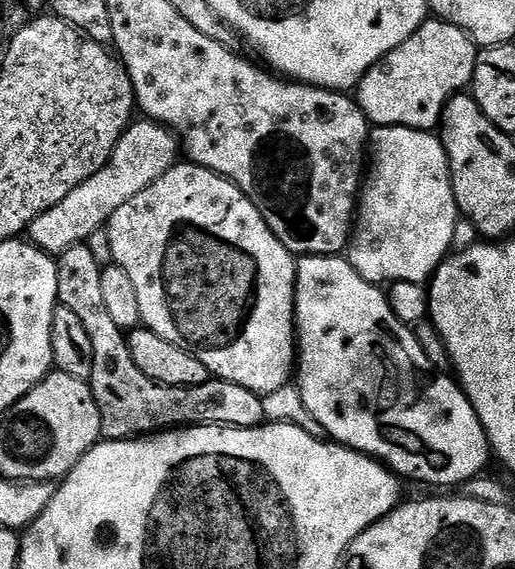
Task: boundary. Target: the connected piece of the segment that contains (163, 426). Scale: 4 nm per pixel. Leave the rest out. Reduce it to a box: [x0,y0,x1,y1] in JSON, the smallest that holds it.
[56,243,267,440]

